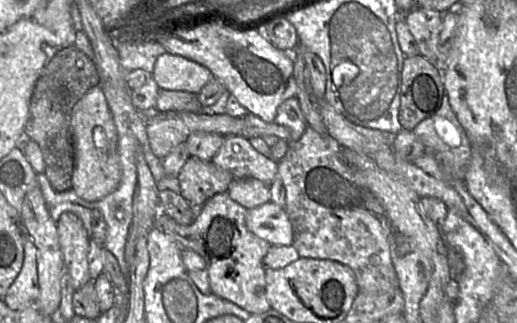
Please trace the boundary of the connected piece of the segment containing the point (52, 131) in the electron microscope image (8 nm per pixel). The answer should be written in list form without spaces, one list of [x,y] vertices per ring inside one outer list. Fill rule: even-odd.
[[[75,45],[59,50],[36,79],[24,137],[39,145],[45,162],[44,174],[57,192],[72,189],[75,162],[72,132],[74,107],[91,88],[98,86],[99,82],[100,76],[95,63]]]

